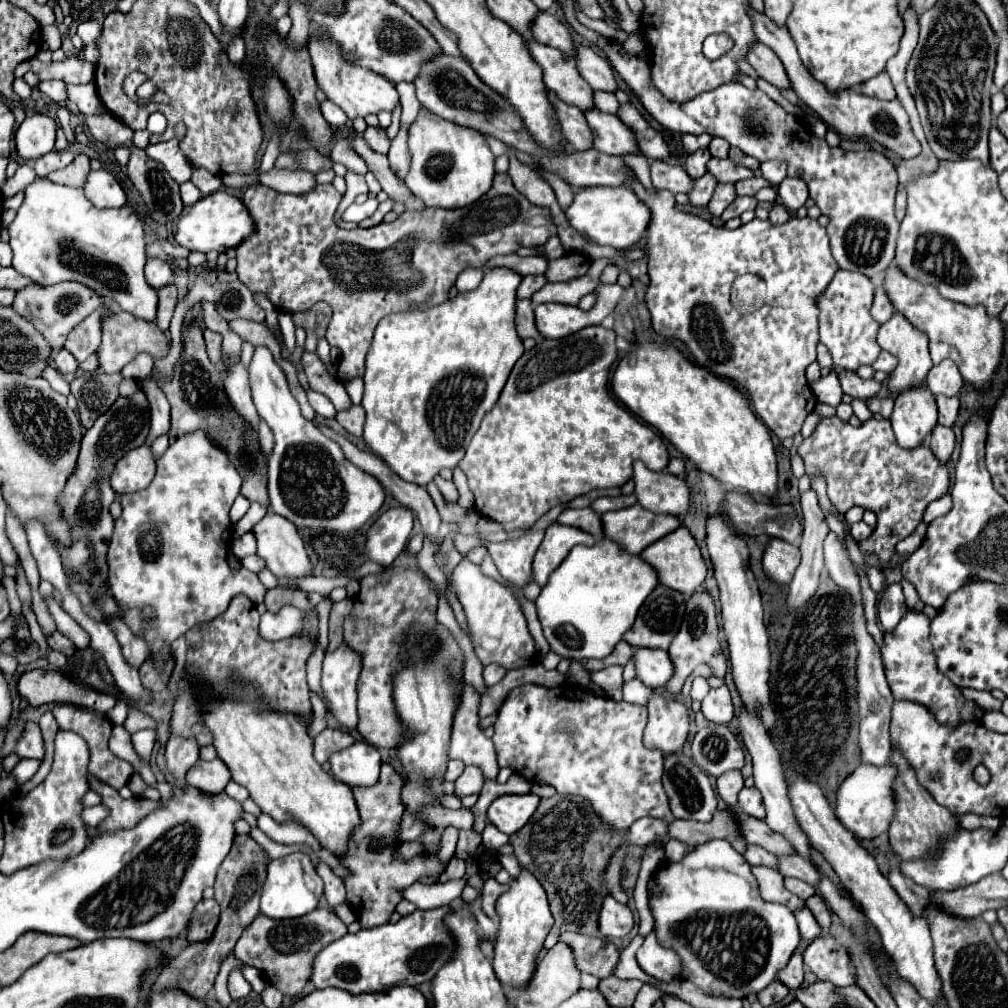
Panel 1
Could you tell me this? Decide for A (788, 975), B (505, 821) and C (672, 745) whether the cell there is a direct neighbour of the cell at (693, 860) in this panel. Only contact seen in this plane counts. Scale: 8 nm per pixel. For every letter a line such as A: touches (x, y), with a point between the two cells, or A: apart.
A: touches (786, 964)
B: apart
C: apart

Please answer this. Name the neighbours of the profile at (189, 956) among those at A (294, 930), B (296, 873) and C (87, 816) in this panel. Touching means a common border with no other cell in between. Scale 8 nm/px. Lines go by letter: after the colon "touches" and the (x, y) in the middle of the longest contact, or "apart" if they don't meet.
A: touches (243, 931)
B: touches (262, 887)
C: apart

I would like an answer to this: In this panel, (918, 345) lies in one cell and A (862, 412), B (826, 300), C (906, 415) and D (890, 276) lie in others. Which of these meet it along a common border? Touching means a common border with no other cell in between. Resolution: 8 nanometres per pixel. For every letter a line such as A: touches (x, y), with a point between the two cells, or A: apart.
A: apart
B: touches (876, 338)
C: touches (908, 388)
D: touches (921, 330)

